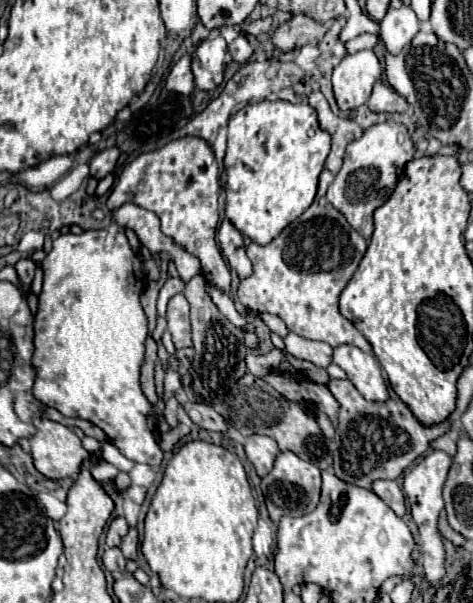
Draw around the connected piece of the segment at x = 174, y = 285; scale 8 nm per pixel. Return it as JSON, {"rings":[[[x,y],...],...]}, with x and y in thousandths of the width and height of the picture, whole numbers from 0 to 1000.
{"rings":[[[355,461],[351,468],[347,468],[347,474],[342,474],[342,481],[338,481],[338,491],[334,491],[334,521],[338,524],[347,524],[351,521],[351,504],[355,504],[355,498],[364,494],[364,491],[372,491],[372,488],[381,488],[385,481],[389,481],[389,464],[381,464],[381,461]]]}

